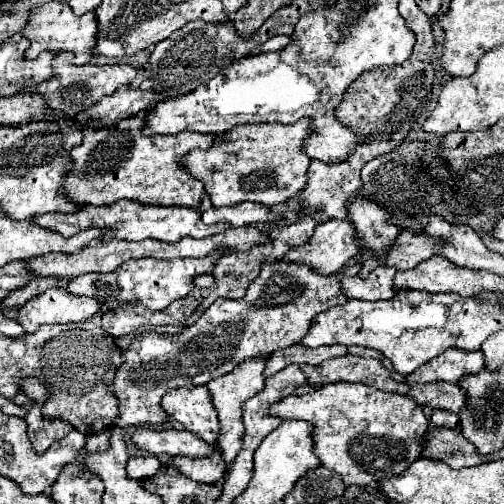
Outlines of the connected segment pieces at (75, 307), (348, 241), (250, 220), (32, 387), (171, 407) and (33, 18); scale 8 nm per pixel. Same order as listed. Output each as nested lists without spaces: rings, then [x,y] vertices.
[[[51,288],[31,298],[17,310],[17,322],[25,332],[35,332],[43,324],[81,322],[99,310],[99,302],[85,296],[73,296],[65,288]]]
[[[345,218],[317,224],[309,242],[291,248],[285,258],[287,262],[311,264],[321,274],[335,274],[335,270],[341,270],[349,258],[361,254],[361,250],[357,230],[351,220]]]
[[[241,202],[237,206],[225,206],[225,208],[209,208],[203,212],[205,224],[219,224],[227,222],[231,228],[247,226],[247,224],[259,224],[259,222],[271,222],[273,212],[257,202]]]
[[[35,378],[23,380],[23,392],[25,392],[29,398],[33,398],[37,404],[41,404],[41,402],[47,400],[47,390],[45,390],[43,384],[39,384]]]
[[[207,386],[169,390],[163,396],[165,412],[183,424],[185,430],[195,432],[205,442],[215,444],[219,438],[219,420]]]
[[[47,2],[43,6],[31,8],[31,16],[29,16],[29,24],[25,26],[25,30],[21,32],[21,36],[31,40],[31,48],[27,50],[27,58],[37,58],[43,50],[53,50],[53,52],[63,52],[63,50],[71,50],[75,56],[81,56],[89,50],[89,58],[91,50],[95,48],[95,34],[97,34],[97,26],[99,22],[95,22],[95,12],[87,12],[83,16],[77,16],[67,2]]]

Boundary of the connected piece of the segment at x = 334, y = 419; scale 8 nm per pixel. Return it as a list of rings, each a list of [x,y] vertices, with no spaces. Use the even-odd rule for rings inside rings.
[[[335,382],[305,396],[287,396],[271,406],[271,414],[283,420],[307,420],[315,428],[315,454],[323,466],[343,476],[345,486],[377,486],[383,478],[399,476],[423,454],[423,436],[427,432],[427,418],[411,398],[401,394],[387,394],[363,384]]]

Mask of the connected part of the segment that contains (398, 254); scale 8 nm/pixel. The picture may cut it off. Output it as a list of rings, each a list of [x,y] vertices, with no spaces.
[[[401,230],[397,244],[387,256],[387,266],[395,266],[397,270],[411,270],[419,262],[435,256],[435,242],[427,238],[427,234],[411,234],[411,230]]]

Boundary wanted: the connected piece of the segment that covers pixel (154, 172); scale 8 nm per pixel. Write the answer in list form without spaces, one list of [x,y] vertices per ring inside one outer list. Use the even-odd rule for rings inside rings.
[[[131,116],[125,120],[117,120],[99,130],[85,130],[83,144],[71,150],[71,158],[75,166],[67,174],[63,190],[77,204],[95,204],[109,206],[113,200],[171,200],[179,196],[179,205],[199,207],[205,190],[203,184],[181,166],[181,160],[191,150],[205,150],[213,146],[221,136],[217,134],[199,134],[199,132],[181,132],[181,134],[159,134],[147,136],[143,134],[145,118]]]

